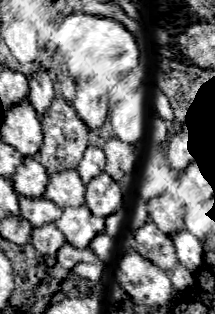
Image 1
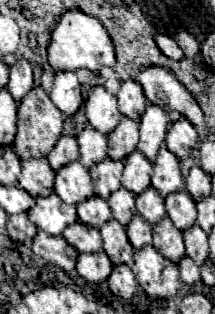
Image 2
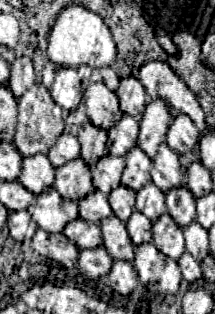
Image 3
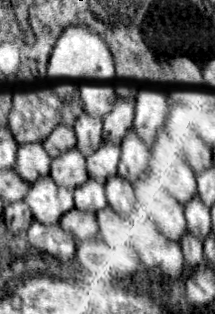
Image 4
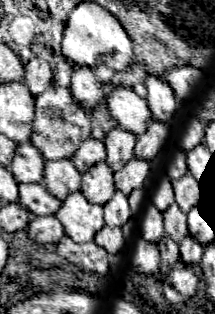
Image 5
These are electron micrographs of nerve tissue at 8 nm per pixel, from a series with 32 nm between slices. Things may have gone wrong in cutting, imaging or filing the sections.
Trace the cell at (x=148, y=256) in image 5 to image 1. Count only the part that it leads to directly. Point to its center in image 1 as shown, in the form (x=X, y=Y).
(x=148, y=285)

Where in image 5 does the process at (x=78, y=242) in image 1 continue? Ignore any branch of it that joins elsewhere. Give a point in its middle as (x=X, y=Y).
(x=81, y=220)

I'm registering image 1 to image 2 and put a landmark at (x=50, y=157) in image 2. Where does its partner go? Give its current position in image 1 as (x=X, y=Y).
(x=79, y=166)

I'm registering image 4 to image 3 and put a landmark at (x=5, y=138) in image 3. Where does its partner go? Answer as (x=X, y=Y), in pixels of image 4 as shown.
(x=0, y=127)

